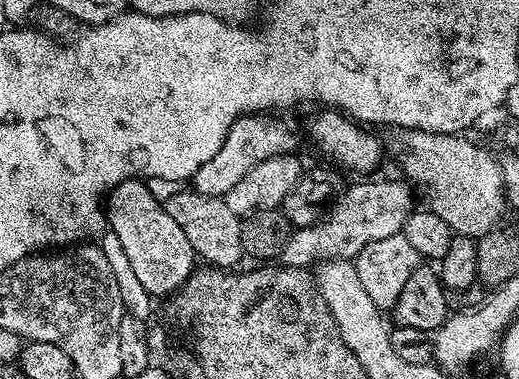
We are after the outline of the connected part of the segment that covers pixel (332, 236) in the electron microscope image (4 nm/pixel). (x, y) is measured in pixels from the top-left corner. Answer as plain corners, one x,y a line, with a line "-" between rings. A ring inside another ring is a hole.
376,179
360,181
350,186
335,203
327,219
319,218
310,227
297,228
291,234
282,250
281,262
288,267
306,269
311,266
310,262
313,264
319,257
353,260
362,252
364,245
399,234
405,228
407,217
415,206
411,184
399,180

